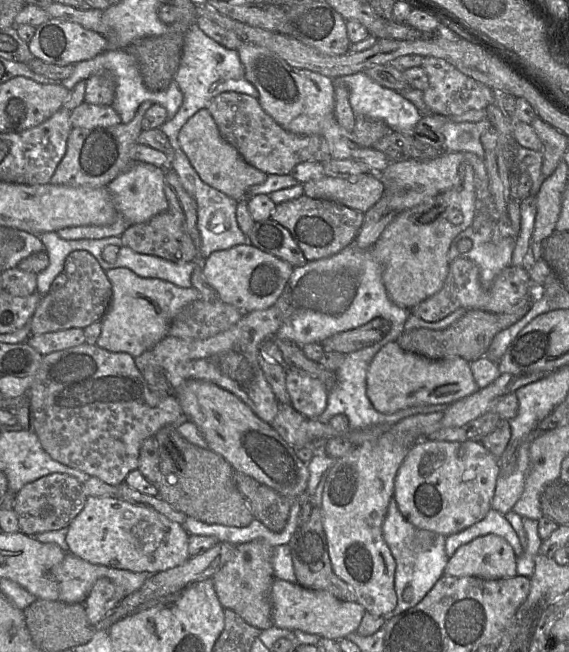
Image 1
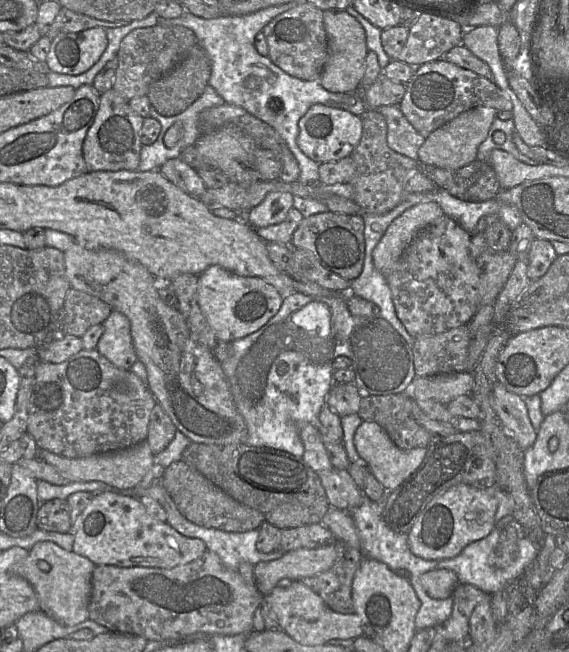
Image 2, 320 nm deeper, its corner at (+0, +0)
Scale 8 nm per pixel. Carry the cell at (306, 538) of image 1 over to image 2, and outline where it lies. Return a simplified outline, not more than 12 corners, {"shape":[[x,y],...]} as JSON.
{"shape":[[340,544],[333,566],[302,582],[333,611],[353,614],[364,554]]}

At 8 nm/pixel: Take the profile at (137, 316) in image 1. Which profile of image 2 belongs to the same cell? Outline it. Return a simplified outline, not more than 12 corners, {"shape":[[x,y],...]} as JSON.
{"shape":[[112,310],[96,350],[116,367],[138,360],[130,320]]}

